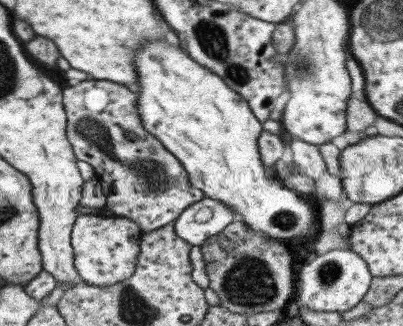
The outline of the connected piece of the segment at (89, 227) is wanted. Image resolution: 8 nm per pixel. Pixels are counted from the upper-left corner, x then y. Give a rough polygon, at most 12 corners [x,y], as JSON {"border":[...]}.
{"border":[[80,215],[73,227],[83,282],[112,286],[138,267],[133,219]]}

